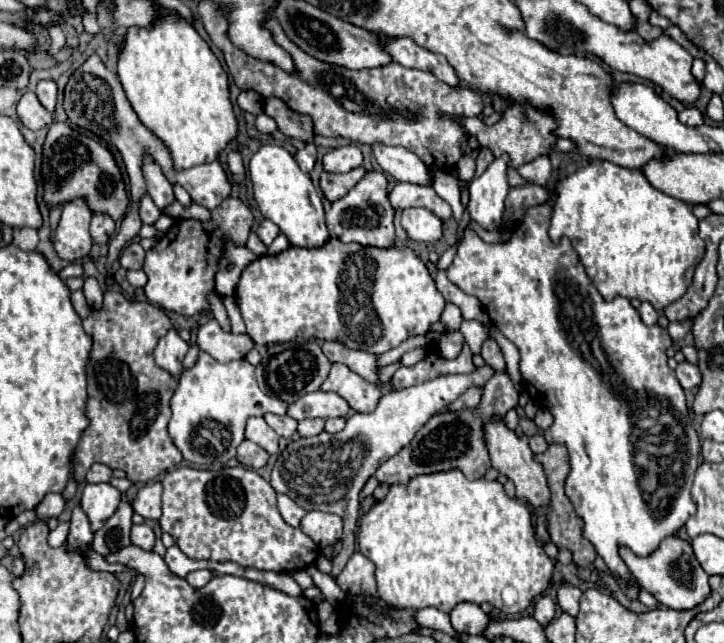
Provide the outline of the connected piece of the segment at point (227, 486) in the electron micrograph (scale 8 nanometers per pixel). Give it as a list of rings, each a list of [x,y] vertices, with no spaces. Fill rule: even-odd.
[[[237,466],[217,472],[175,468],[163,478],[161,530],[169,532],[191,560],[235,562],[275,572],[297,572],[319,558],[319,546],[299,528],[289,528],[277,510],[277,494],[255,470]]]

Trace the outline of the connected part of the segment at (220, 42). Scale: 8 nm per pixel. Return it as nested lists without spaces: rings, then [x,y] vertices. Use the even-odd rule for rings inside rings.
[[[199,2],[199,14],[213,44],[225,54],[227,68],[241,90],[255,90],[263,98],[277,96],[285,100],[285,104],[289,104],[289,108],[293,108],[295,112],[309,114],[319,136],[343,136],[351,142],[383,142],[389,146],[407,148],[425,162],[429,170],[429,184],[439,170],[455,172],[455,166],[461,160],[467,144],[467,132],[461,124],[461,118],[481,114],[481,94],[473,92],[467,86],[449,88],[447,84],[441,84],[441,80],[437,80],[431,72],[405,68],[401,64],[353,72],[341,66],[321,62],[303,52],[297,44],[293,44],[281,30],[279,22],[275,18],[269,18],[267,28],[273,32],[275,42],[293,56],[297,68],[295,74],[287,74],[275,64],[251,58],[249,54],[233,46],[227,36],[229,24],[217,4]]]

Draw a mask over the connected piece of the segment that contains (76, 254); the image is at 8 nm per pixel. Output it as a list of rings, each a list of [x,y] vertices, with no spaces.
[[[75,200],[63,206],[59,228],[53,236],[55,252],[61,260],[75,262],[89,254],[93,240],[89,236],[89,222],[91,212],[85,204],[85,200]]]

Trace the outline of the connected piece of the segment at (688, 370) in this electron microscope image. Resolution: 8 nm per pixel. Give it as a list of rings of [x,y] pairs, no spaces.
[[[683,362],[675,368],[675,376],[679,380],[679,384],[685,388],[685,390],[691,390],[691,388],[697,388],[701,384],[701,372],[697,366],[689,364],[689,362]]]

